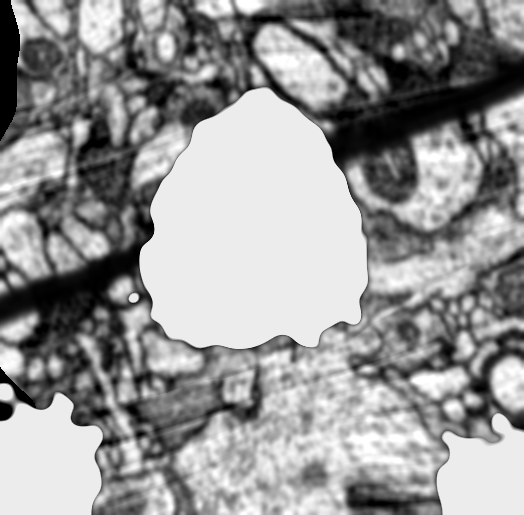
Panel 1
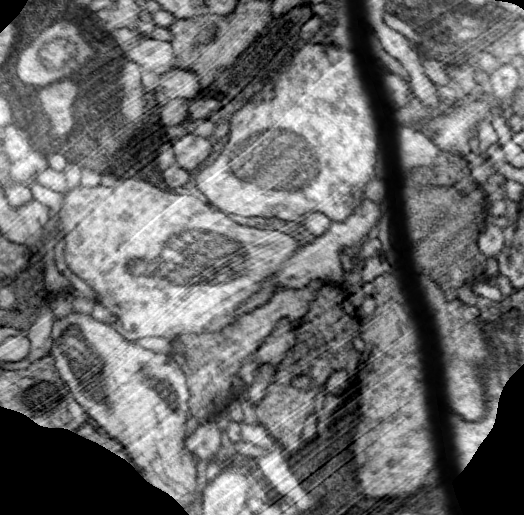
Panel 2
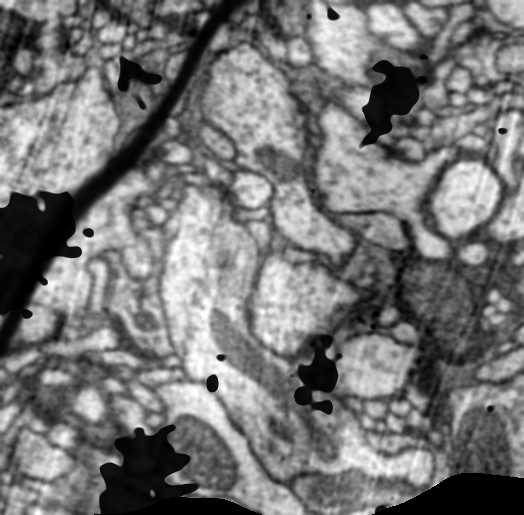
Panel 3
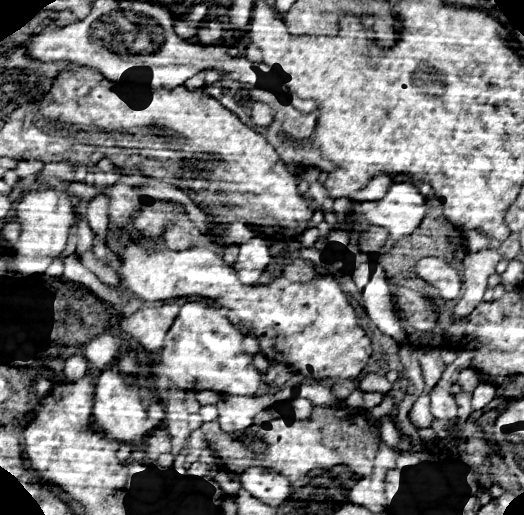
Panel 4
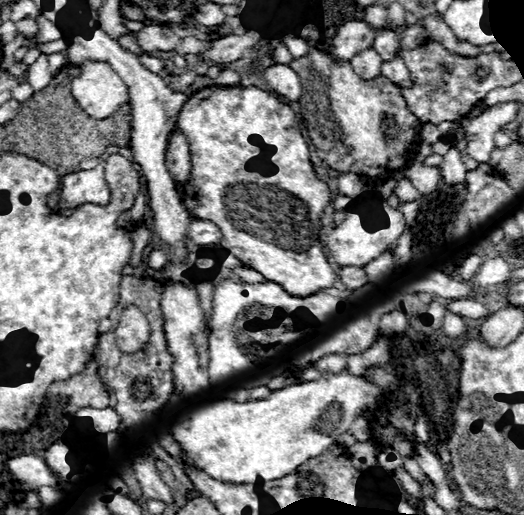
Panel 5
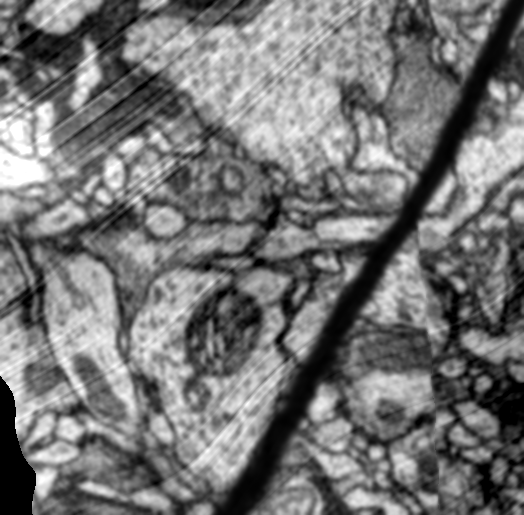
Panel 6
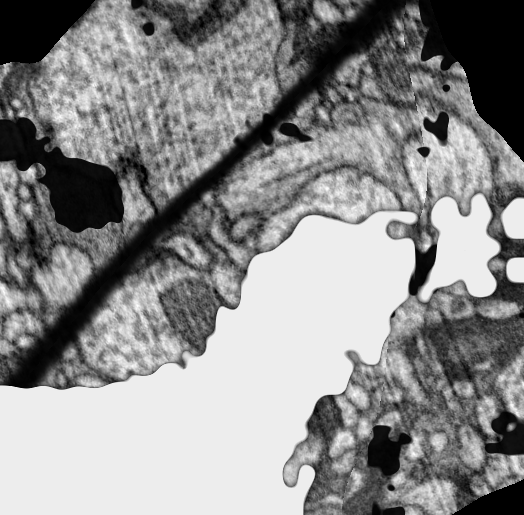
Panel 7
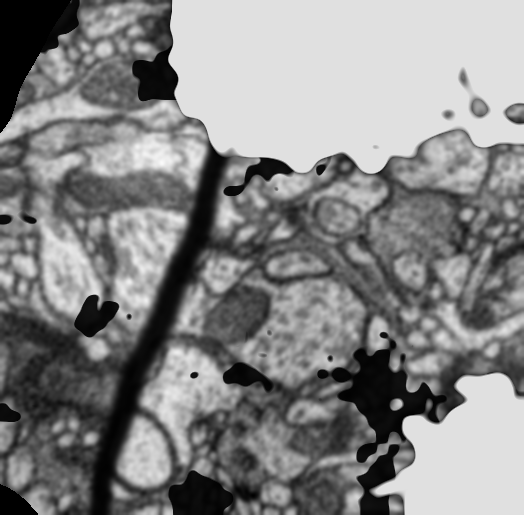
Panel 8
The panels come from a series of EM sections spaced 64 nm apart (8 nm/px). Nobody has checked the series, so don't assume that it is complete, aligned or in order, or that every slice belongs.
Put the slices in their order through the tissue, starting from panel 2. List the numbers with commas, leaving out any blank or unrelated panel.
2, 6, 5, 7, 1, 8, 3, 4

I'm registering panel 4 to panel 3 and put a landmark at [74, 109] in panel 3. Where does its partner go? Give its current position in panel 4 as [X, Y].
[493, 193]

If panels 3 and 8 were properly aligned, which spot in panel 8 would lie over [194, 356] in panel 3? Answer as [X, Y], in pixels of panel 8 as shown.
[168, 147]

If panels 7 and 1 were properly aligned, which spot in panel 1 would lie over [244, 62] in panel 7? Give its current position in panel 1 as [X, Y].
[400, 448]

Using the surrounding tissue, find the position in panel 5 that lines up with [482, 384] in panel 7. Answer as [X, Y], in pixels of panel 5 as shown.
[462, 347]

